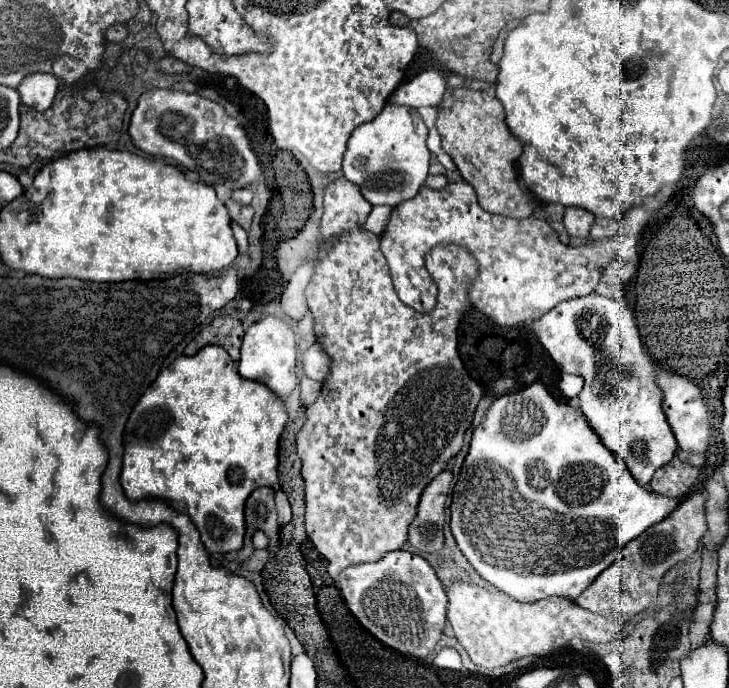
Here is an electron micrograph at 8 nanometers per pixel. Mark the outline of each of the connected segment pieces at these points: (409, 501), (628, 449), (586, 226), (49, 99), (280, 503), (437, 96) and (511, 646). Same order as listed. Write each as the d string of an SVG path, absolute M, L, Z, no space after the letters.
M337 178L335 182L331 182L325 190L325 214L321 220L321 240L317 242L317 246L313 248L311 254L319 254L319 248L325 240L333 240L333 236L339 236L337 242L331 244L331 248L323 254L323 258L317 262L311 282L305 290L305 298L313 320L315 320L315 334L317 334L317 342L319 346L327 352L329 356L329 376L323 382L323 390L319 394L319 398L315 400L315 404L311 404L305 410L305 426L297 436L297 454L303 462L301 474L305 480L305 530L309 540L313 542L313 546L323 554L323 558L327 560L327 572L331 578L337 578L347 566L353 564L363 564L363 562L377 562L381 560L387 552L391 550L401 550L403 544L407 542L407 530L409 524L413 522L413 518L417 516L417 504L419 504L419 496L425 490L425 486L439 474L445 470L447 462L457 456L463 448L463 438L465 438L465 430L471 426L473 422L473 414L475 408L483 396L483 388L469 376L469 372L465 370L461 358L459 358L459 350L457 350L457 328L461 322L461 316L467 312L467 308L471 306L469 302L469 288L473 284L473 280L477 278L479 272L479 264L475 262L475 258L471 256L469 250L459 248L455 244L437 244L435 248L431 248L425 256L425 264L427 270L431 274L431 278L437 284L437 306L427 312L427 314L419 314L413 308L405 306L399 298L392 283L389 268L387 268L387 260L381 254L380 240L377 234L369 232L363 228L367 216L371 212L371 206L367 204L367 200L363 198L363 194L359 192L359 188L355 188L349 180L345 178Z
M589 294L557 304L545 316L527 326L561 372L579 374L585 386L579 394L579 406L601 442L611 448L629 468L631 476L647 486L655 470L669 464L677 444L661 410L661 392L655 384L657 368L645 352L633 312L619 300L601 294Z
M565 208L565 216L563 216L563 224L565 230L569 232L569 236L577 236L577 238L587 238L591 224L593 224L595 216L583 208Z
M33 72L31 76L23 78L17 92L21 96L21 104L37 110L47 110L53 104L59 86L61 86L59 78L43 72Z
M279 490L275 494L275 502L277 502L277 512L279 512L279 524L285 526L291 520L291 506L289 506L289 500L283 490Z
M425 70L405 82L391 98L397 104L409 106L409 108L421 108L421 106L439 107L443 100L443 94L447 90L447 80L441 70Z
M455 580L447 588L447 596L447 620L453 628L453 634L469 654L471 662L483 668L507 666L525 656L547 656L569 648L573 640L611 642L619 634L619 628L609 624L607 618L585 612L575 602L557 596L527 604L511 600L503 592L489 592L487 588L461 580Z

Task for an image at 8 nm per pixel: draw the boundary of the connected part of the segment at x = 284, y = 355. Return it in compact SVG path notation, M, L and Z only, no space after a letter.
M265 316L253 326L249 326L249 330L245 332L243 346L241 346L241 358L239 358L239 374L247 380L255 380L255 382L269 386L277 396L287 400L295 388L295 378L297 378L295 356L297 356L295 334L289 328L289 324L285 324L279 318Z

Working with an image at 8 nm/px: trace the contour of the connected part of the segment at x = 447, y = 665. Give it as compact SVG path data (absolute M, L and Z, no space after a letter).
M443 648L437 656L435 656L435 668L441 668L441 670L453 670L453 672L459 672L461 670L461 656L457 654L457 650L451 650L451 648Z

